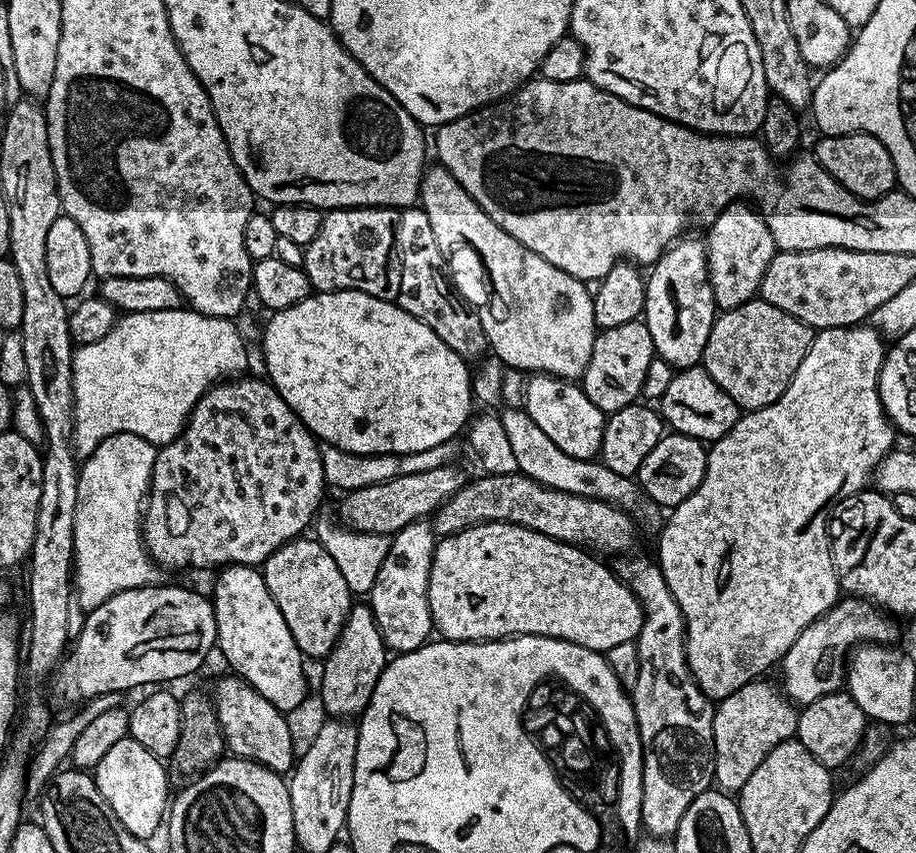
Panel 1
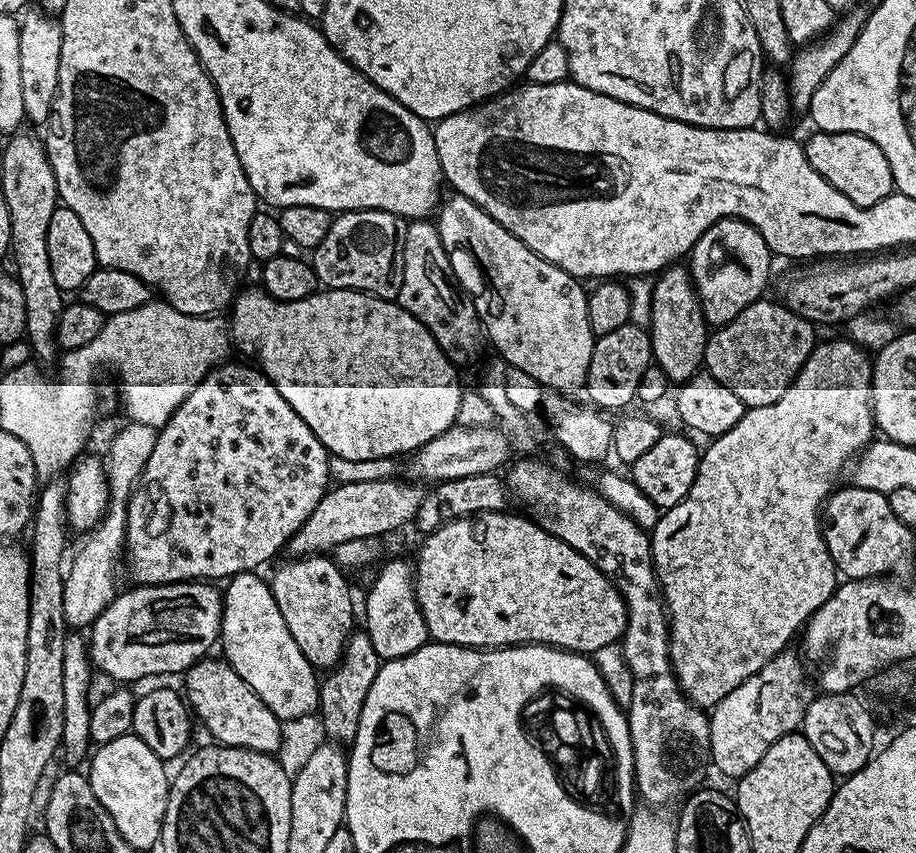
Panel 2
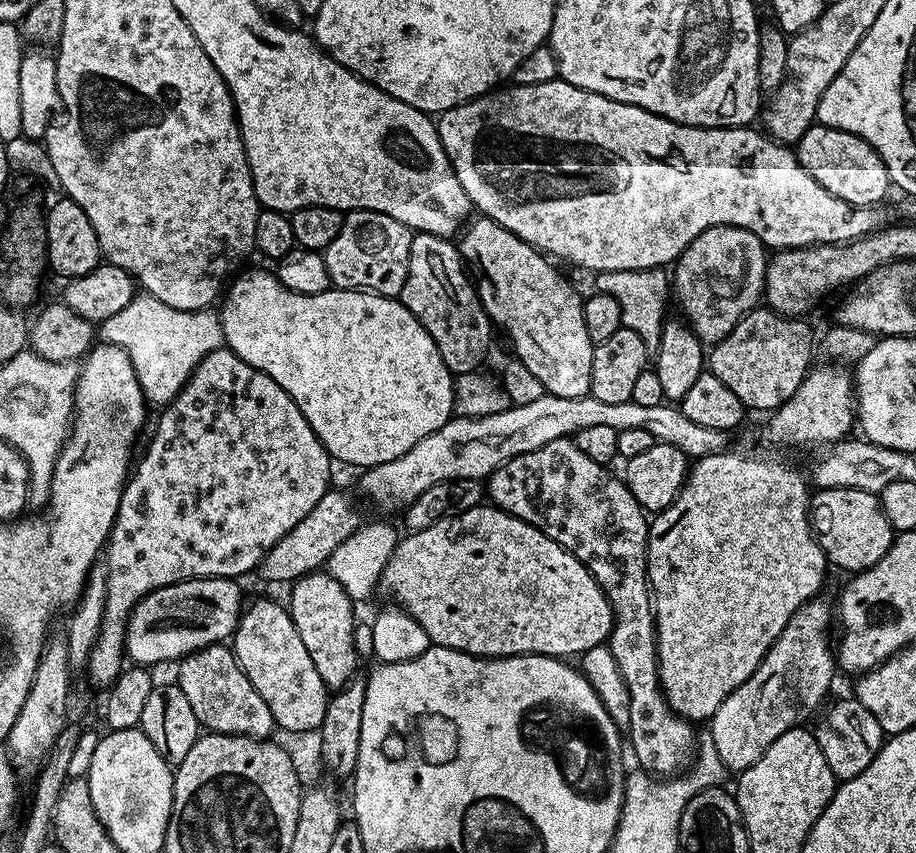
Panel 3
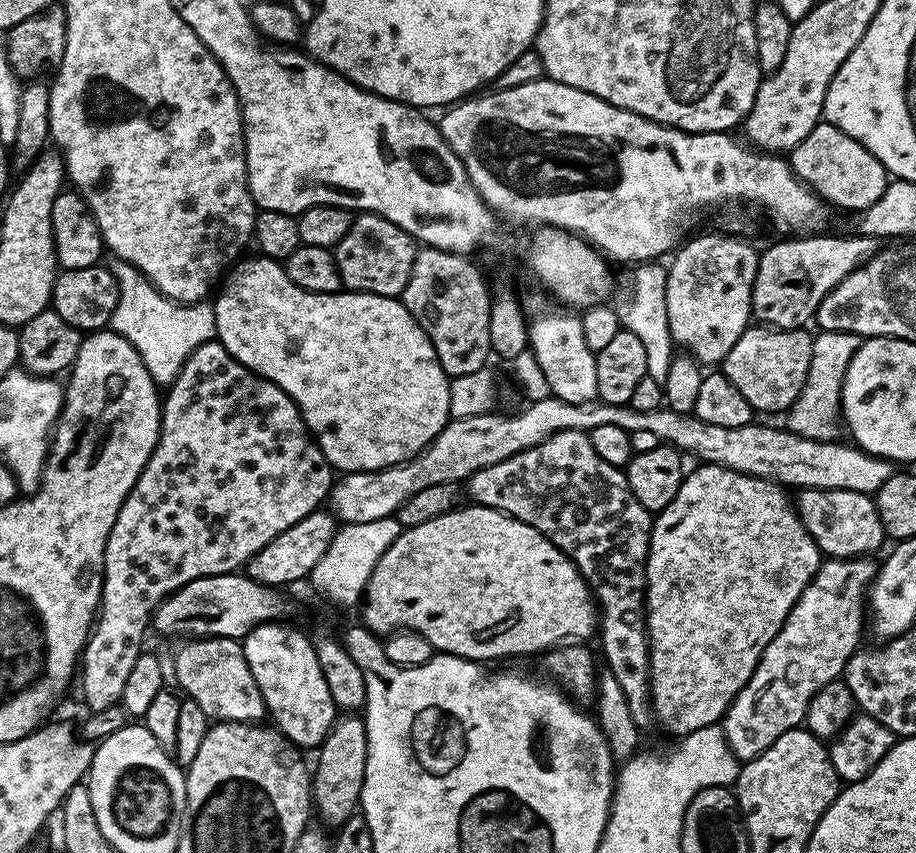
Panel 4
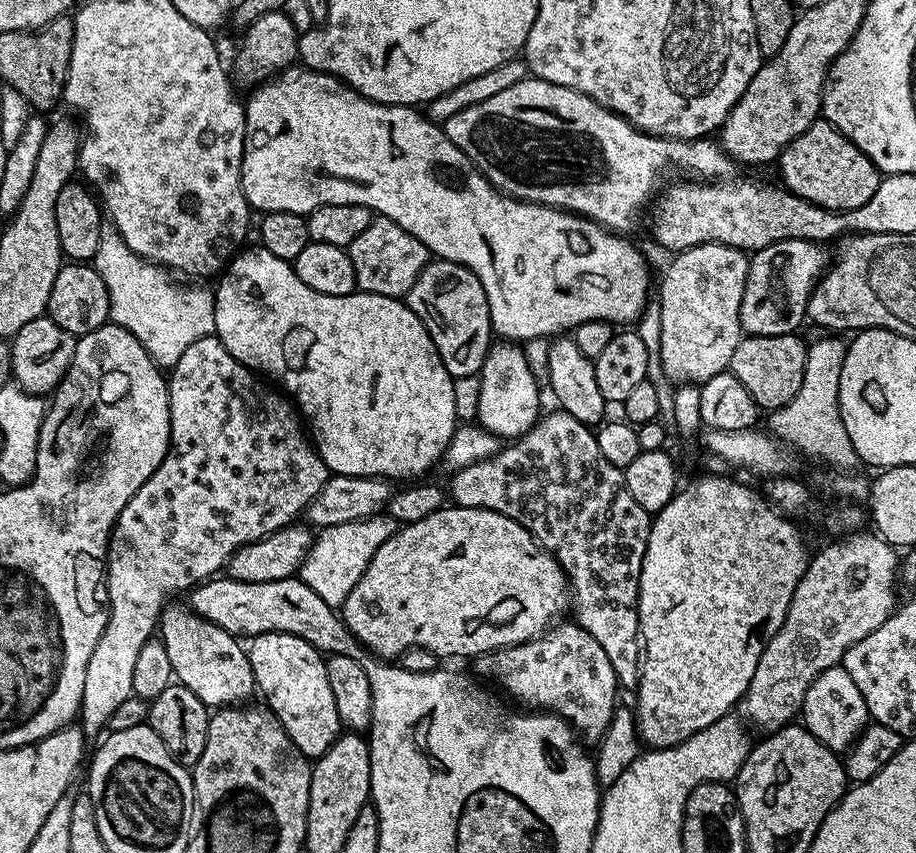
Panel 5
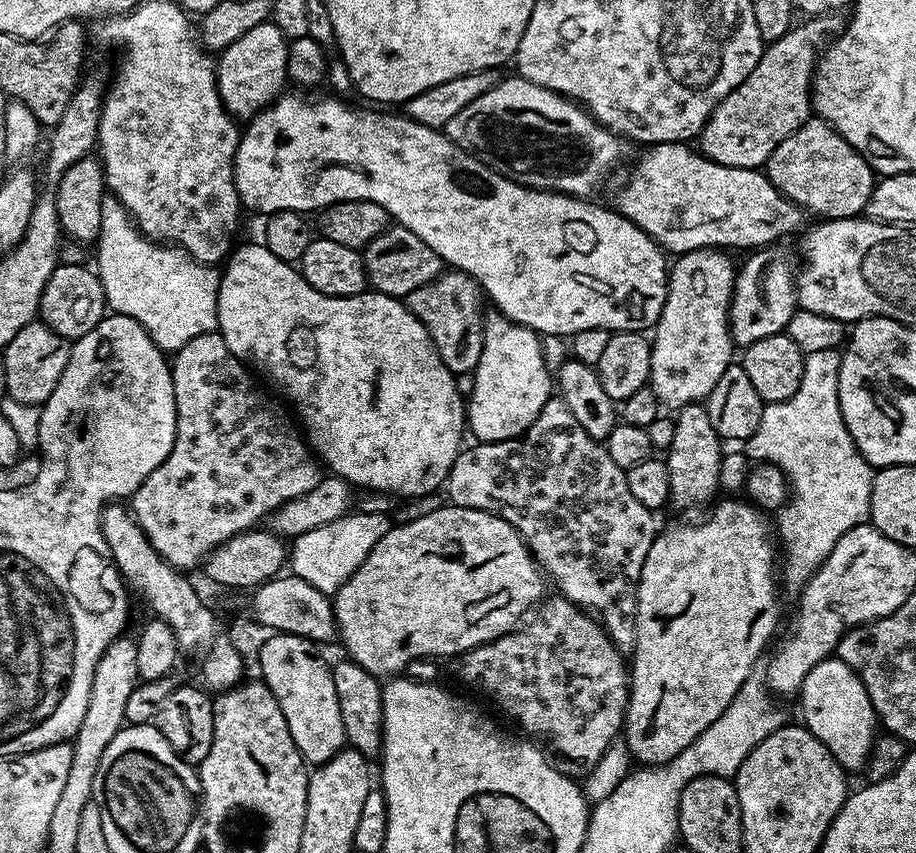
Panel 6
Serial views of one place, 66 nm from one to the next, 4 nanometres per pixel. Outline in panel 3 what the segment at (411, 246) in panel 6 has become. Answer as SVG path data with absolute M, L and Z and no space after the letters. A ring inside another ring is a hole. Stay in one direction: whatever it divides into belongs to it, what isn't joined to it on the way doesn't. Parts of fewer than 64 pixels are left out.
M365 208L349 211L342 222L342 230L338 230L338 238L334 238L334 242L330 242L330 246L322 253L332 287L355 288L358 292L377 292L379 296L399 297L406 282L413 235L412 229L381 212L371 212Z

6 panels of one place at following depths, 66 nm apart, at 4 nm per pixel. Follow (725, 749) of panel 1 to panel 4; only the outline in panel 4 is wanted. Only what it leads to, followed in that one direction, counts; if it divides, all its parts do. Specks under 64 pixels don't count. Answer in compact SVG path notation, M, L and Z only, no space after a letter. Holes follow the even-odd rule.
M828 558L821 563L820 569L814 574L814 578L802 590L798 602L794 602L794 606L790 610L786 622L778 630L778 634L774 634L774 638L766 646L766 650L762 654L762 658L758 662L758 666L754 670L750 682L746 686L742 686L742 690L733 698L732 705L724 713L722 721L724 737L730 746L730 750L736 755L737 760L747 762L754 759L758 754L765 752L774 742L778 742L778 738L782 738L782 734L786 734L792 728L801 727L805 723L808 715L808 707L814 698L814 694L818 694L822 690L822 686L839 681L843 677L844 668L848 665L848 659L861 647L862 641L860 641L860 635L866 632L866 597L869 588L872 587L872 579L876 576L877 567L877 561L872 561L872 558L849 558L846 560Z

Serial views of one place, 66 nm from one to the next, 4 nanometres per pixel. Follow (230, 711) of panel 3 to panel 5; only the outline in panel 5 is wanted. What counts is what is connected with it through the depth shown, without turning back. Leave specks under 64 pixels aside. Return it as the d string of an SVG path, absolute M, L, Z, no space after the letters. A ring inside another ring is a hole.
M169 603L160 614L158 638L166 646L173 677L186 690L198 694L209 710L240 706L257 691L254 670L248 661L245 645L222 626L203 620L187 603Z

